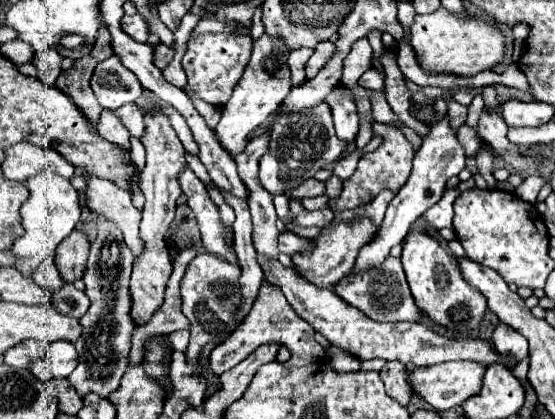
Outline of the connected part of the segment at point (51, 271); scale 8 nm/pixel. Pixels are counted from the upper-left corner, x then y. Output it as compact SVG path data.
M55 255L47 257L47 261L43 261L43 265L39 265L39 269L35 271L35 281L41 287L47 287L53 293L57 293L63 285L63 279L59 277L59 271L55 267Z

